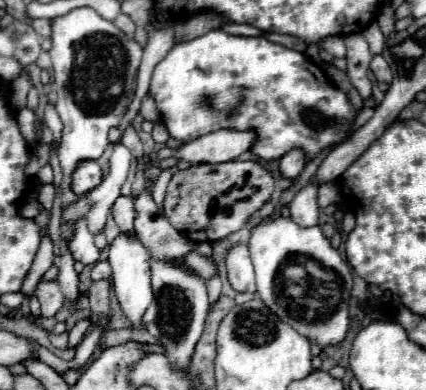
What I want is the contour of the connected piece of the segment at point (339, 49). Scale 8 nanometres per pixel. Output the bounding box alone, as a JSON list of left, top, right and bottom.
[319,36,345,58]

